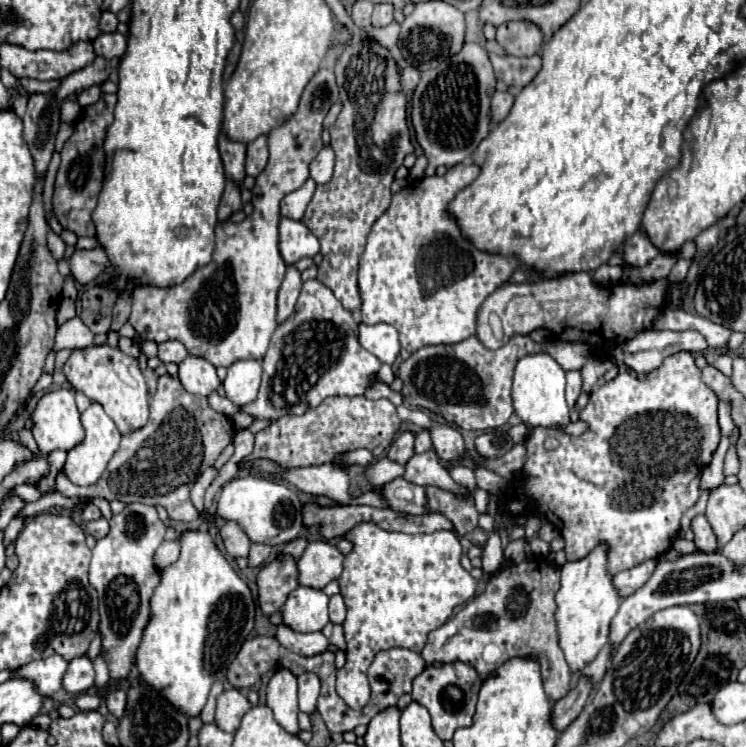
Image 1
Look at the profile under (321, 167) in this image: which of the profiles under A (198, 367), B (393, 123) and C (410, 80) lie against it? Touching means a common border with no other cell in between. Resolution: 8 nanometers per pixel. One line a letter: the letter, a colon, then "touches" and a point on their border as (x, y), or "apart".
A: apart
B: touches (333, 167)
C: apart

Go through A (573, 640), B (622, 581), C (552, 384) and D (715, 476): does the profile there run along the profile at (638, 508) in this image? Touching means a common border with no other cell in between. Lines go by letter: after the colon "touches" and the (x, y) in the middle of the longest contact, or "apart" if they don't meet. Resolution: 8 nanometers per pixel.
A: touches (591, 550)
B: touches (634, 566)
C: touches (544, 426)
D: touches (705, 467)

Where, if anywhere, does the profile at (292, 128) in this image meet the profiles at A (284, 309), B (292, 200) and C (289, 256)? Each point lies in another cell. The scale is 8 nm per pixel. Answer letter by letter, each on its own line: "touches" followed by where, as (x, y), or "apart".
A: touches (277, 294)
B: touches (288, 194)
C: touches (278, 242)

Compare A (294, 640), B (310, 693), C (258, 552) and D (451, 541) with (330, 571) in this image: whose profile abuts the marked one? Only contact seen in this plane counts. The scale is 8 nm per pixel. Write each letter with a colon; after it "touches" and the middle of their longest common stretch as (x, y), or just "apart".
A: apart
B: apart
C: apart
D: touches (343, 568)

